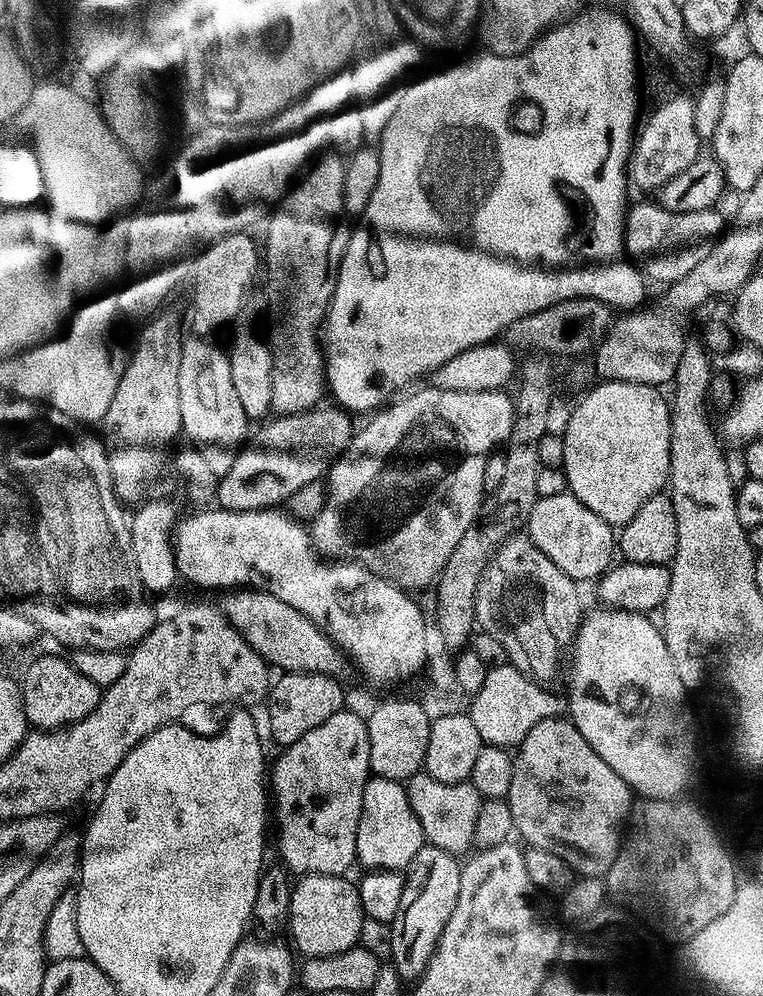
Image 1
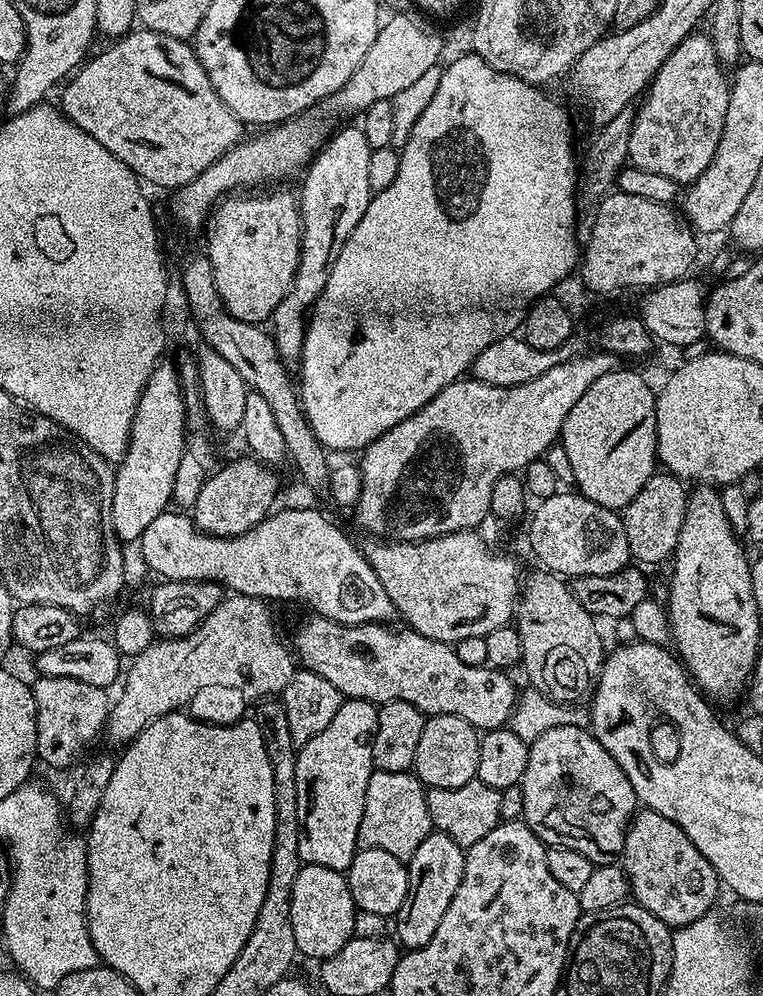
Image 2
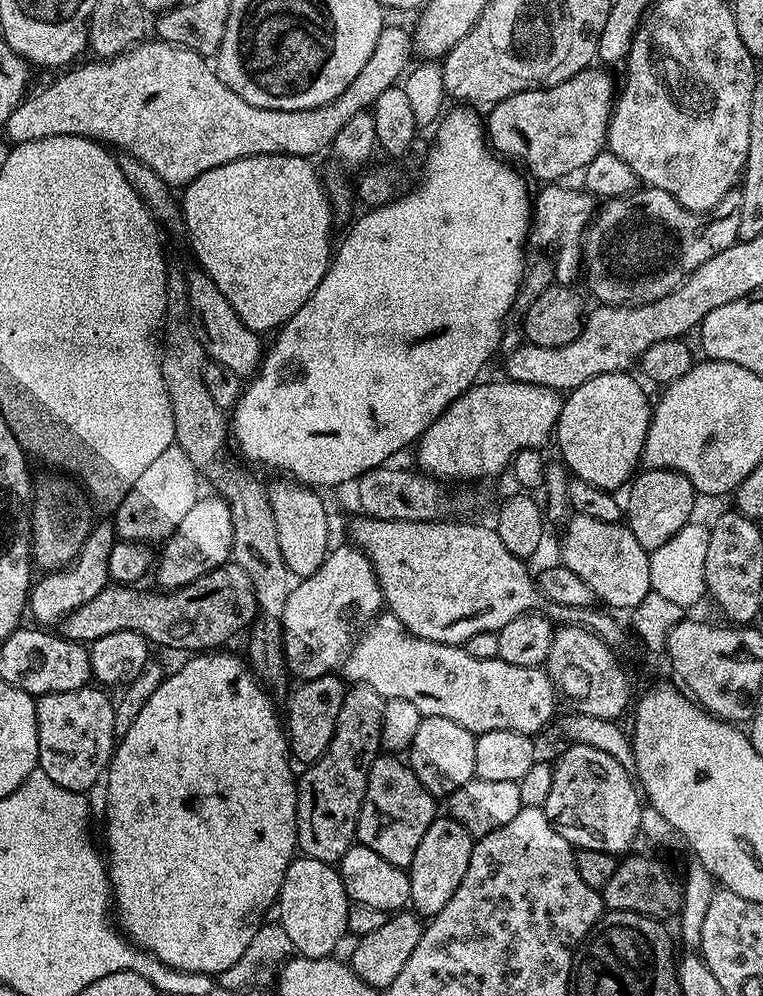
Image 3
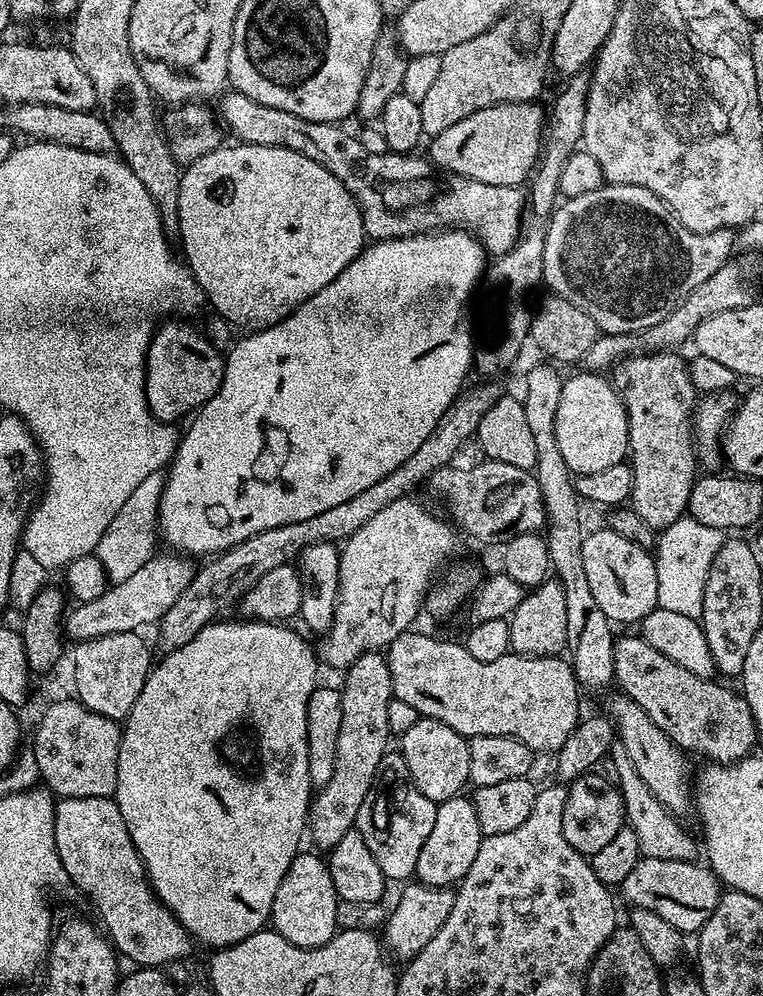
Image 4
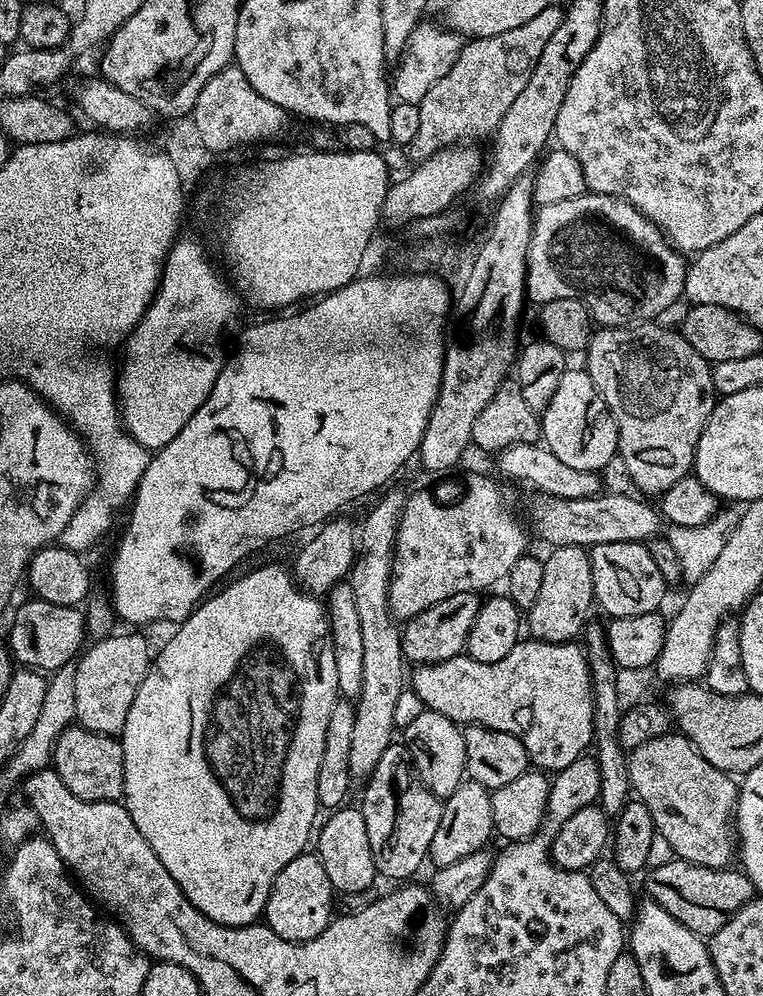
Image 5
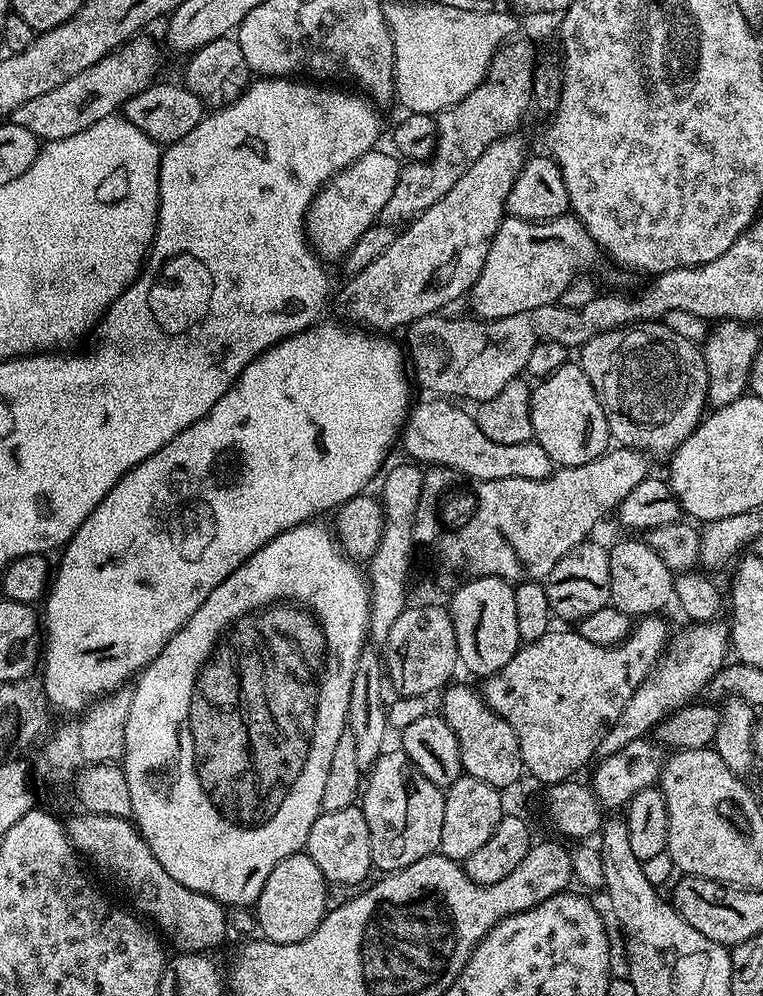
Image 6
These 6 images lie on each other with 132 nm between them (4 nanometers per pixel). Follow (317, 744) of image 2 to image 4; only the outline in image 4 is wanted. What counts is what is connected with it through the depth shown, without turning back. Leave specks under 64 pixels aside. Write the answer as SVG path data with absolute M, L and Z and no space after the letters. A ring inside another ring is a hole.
M383 651L362 654L343 673L342 727L338 733L338 754L334 758L334 774L324 788L313 795L312 807L308 810L307 831L310 840L320 850L330 850L342 838L342 834L356 827L358 810L374 782L378 762L389 751L390 733L386 722L386 706L394 699L392 675L387 655Z

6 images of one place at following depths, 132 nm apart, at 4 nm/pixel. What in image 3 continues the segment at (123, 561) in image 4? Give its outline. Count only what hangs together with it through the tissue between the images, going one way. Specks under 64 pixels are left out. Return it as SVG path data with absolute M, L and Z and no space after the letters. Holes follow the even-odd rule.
M171 444L153 461L145 473L131 486L130 491L113 511L112 525L117 537L124 542L155 544L172 536L183 516L187 515L200 497L199 472L186 452Z

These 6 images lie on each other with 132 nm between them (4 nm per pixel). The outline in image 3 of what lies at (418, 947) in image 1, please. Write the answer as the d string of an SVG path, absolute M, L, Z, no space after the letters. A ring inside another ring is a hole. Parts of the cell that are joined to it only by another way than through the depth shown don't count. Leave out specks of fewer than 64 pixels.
M437 815L435 822L426 830L422 842L418 842L418 850L414 850L414 862L406 869L410 878L410 904L421 917L436 916L454 898L454 890L462 883L466 875L466 866L470 866L470 854L474 838L450 815Z

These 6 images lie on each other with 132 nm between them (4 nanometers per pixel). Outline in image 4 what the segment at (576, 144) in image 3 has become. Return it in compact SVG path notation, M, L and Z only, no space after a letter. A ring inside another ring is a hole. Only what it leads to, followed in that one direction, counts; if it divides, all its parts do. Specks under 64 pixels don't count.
M517 102L486 106L462 118L462 122L454 122L454 126L442 134L431 137L427 155L437 169L445 168L448 174L490 182L490 186L523 185L539 161L546 129L546 112L538 105Z

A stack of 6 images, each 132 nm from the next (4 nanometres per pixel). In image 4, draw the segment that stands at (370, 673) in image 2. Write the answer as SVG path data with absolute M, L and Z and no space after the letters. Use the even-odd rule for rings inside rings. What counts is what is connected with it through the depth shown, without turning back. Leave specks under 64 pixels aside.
M409 630L403 632L386 649L390 674L392 675L392 695L397 700L414 706L421 717L446 722L450 730L458 730L466 738L498 734L513 736L533 753L550 752L556 754L566 738L575 730L582 719L580 713L581 689L572 672L571 663L560 656L517 656L509 654L497 658L495 662L478 662L466 650L463 643L452 640L435 640L424 632Z

